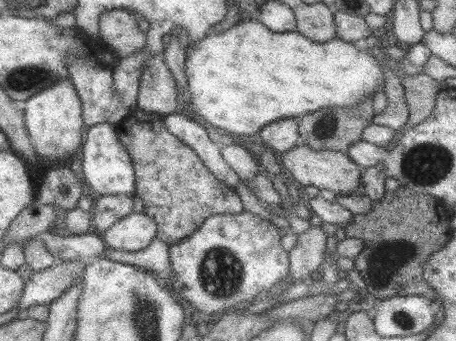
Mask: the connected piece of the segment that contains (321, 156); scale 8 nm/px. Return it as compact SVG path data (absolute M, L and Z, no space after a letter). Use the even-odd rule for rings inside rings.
M297 144L282 154L283 169L291 176L295 183L316 186L320 190L327 188L338 194L359 193L364 170L356 165L344 151L312 150L310 146Z

